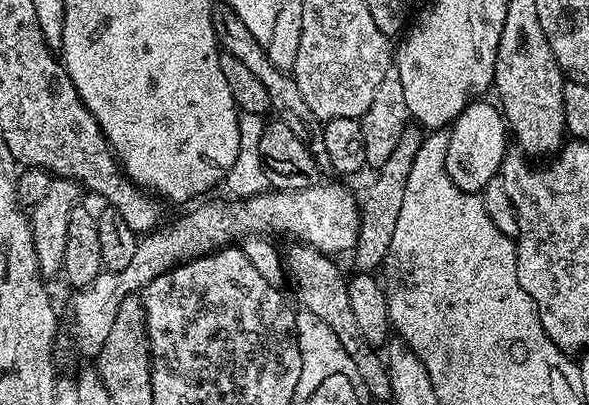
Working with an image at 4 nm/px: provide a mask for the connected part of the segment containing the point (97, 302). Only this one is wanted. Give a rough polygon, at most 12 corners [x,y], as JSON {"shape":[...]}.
{"shape":[[339,183],[211,203],[139,239],[71,299],[98,356],[134,293],[231,235],[354,252],[360,200]]}

